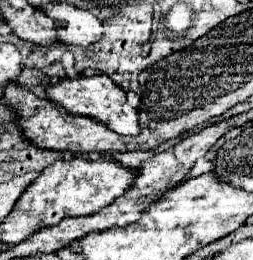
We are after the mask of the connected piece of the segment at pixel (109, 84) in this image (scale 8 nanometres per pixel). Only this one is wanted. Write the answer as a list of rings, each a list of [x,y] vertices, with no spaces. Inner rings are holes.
[[[106,74],[66,78],[66,80],[60,80],[60,84],[56,84],[56,86],[46,86],[46,92],[48,92],[50,100],[58,102],[60,106],[64,106],[70,114],[88,116],[92,120],[98,120],[98,122],[106,124],[110,130],[114,130],[116,134],[134,136],[134,134],[140,132],[138,110],[132,108],[126,102],[126,92],[118,84],[114,84]]]

